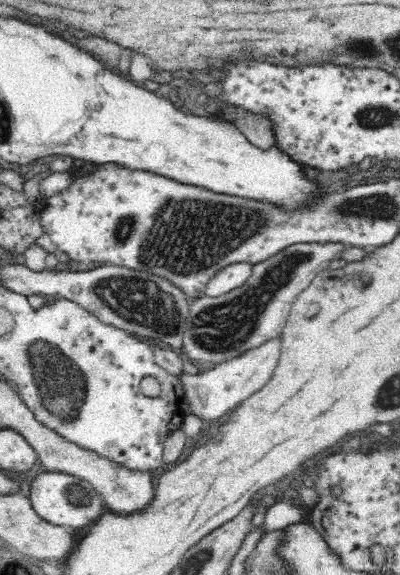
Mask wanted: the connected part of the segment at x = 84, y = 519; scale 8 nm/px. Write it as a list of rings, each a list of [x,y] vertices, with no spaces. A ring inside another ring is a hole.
[[[48,470],[42,472],[32,478],[26,493],[40,518],[51,525],[63,526],[72,530],[90,524],[92,520],[100,518],[107,510],[103,498],[89,482],[66,473]]]

